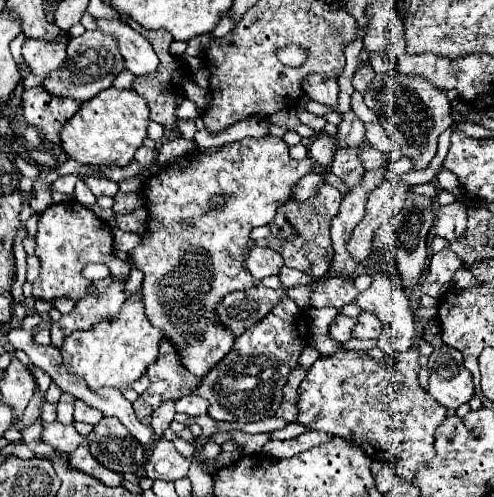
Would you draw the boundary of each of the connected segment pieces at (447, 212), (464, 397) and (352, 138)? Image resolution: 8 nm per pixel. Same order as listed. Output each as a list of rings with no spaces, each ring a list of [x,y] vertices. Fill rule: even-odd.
[[[455,201],[451,205],[443,205],[437,209],[437,221],[435,221],[435,233],[447,241],[457,241],[465,237],[465,225],[467,225],[467,205],[461,201]]]
[[[443,345],[441,349],[435,349],[429,355],[427,363],[431,375],[429,375],[429,393],[435,397],[435,401],[447,409],[457,409],[463,403],[469,403],[469,399],[475,395],[473,377],[463,367],[463,355]]]
[[[345,111],[341,117],[343,117],[343,121],[341,121],[339,131],[337,131],[337,139],[339,139],[337,149],[347,147],[347,145],[361,145],[365,141],[363,121],[353,111]]]

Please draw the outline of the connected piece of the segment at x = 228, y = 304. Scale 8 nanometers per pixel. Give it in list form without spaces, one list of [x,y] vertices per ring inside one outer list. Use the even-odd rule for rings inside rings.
[[[261,283],[247,289],[247,291],[233,291],[223,301],[219,301],[215,313],[219,325],[231,329],[235,337],[239,337],[243,331],[259,323],[273,307],[283,299],[283,295],[291,295],[299,307],[309,307],[309,295],[311,291],[307,287],[293,289],[267,289]]]

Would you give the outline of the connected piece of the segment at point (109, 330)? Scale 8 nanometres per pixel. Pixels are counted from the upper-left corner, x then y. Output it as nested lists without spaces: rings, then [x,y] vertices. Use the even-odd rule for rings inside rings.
[[[137,291],[125,299],[121,313],[117,317],[101,321],[85,331],[81,329],[73,331],[65,339],[61,353],[63,353],[63,361],[73,373],[77,373],[79,377],[89,377],[91,389],[103,385],[131,387],[131,383],[137,381],[155,361],[159,353],[161,337],[163,337],[161,329],[153,327],[149,317],[145,315],[145,307],[141,303],[141,291]]]

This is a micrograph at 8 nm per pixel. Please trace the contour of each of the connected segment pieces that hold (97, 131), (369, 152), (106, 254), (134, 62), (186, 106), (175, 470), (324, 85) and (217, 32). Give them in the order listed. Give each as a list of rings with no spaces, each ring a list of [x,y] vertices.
[[[103,89],[97,97],[83,101],[77,113],[63,125],[59,139],[63,151],[83,165],[125,167],[147,137],[149,109],[147,101],[133,89]]]
[[[365,145],[363,151],[361,151],[361,161],[363,161],[363,167],[369,171],[369,169],[381,169],[381,167],[391,167],[393,161],[387,161],[385,159],[385,153],[373,149],[371,145]]]
[[[51,205],[47,211],[41,213],[39,219],[39,231],[37,231],[37,249],[35,255],[41,261],[41,273],[33,281],[33,297],[35,299],[57,299],[57,297],[69,297],[73,301],[79,301],[93,281],[87,281],[81,277],[81,271],[87,263],[105,263],[111,269],[113,277],[129,277],[129,263],[113,257],[113,233],[107,227],[105,221],[101,221],[91,209],[87,207],[75,207],[71,205],[71,211],[67,205]]]
[[[97,19],[97,27],[99,31],[115,37],[119,53],[123,55],[125,61],[125,69],[129,69],[133,75],[153,73],[157,69],[159,59],[153,47],[129,25],[125,25],[119,19]]]
[[[187,97],[183,99],[183,103],[179,105],[179,109],[177,109],[177,117],[179,119],[197,119],[201,115],[201,109],[193,103],[193,101],[189,101]]]
[[[161,439],[159,443],[153,443],[151,457],[147,463],[147,477],[149,479],[165,479],[175,481],[187,475],[189,471],[189,459],[185,459],[171,441]]]
[[[307,75],[303,81],[303,91],[317,103],[323,105],[337,105],[337,93],[339,93],[339,85],[337,85],[337,77],[323,77],[323,75]]]
[[[229,10],[226,14],[222,15],[220,22],[218,23],[216,28],[211,32],[211,35],[213,35],[215,39],[224,37],[227,33],[232,31],[234,27],[235,25],[232,22]]]

